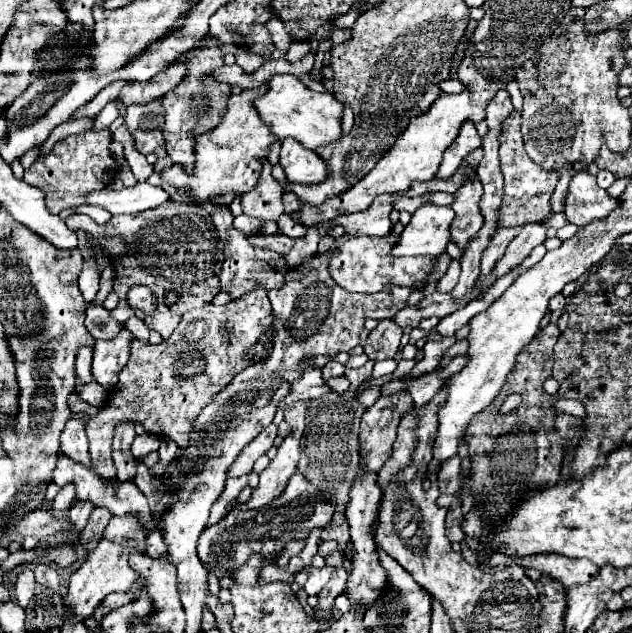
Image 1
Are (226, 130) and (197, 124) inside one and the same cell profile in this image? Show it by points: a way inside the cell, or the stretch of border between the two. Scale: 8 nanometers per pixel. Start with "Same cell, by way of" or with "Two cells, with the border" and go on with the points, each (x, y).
Two cells, with the border (195, 164), (195, 141), (197, 141), (197, 137), (205, 133), (211, 133), (212, 130), (216, 129), (216, 126), (225, 117), (229, 99), (232, 95)

